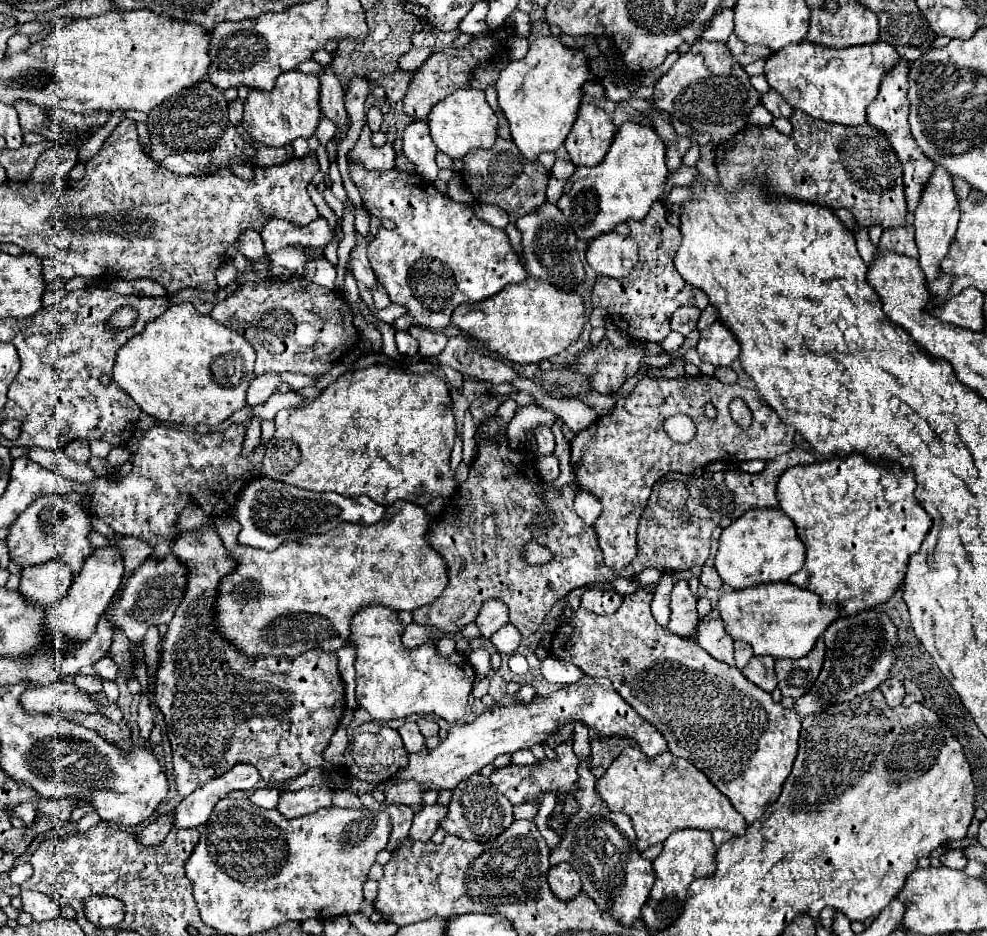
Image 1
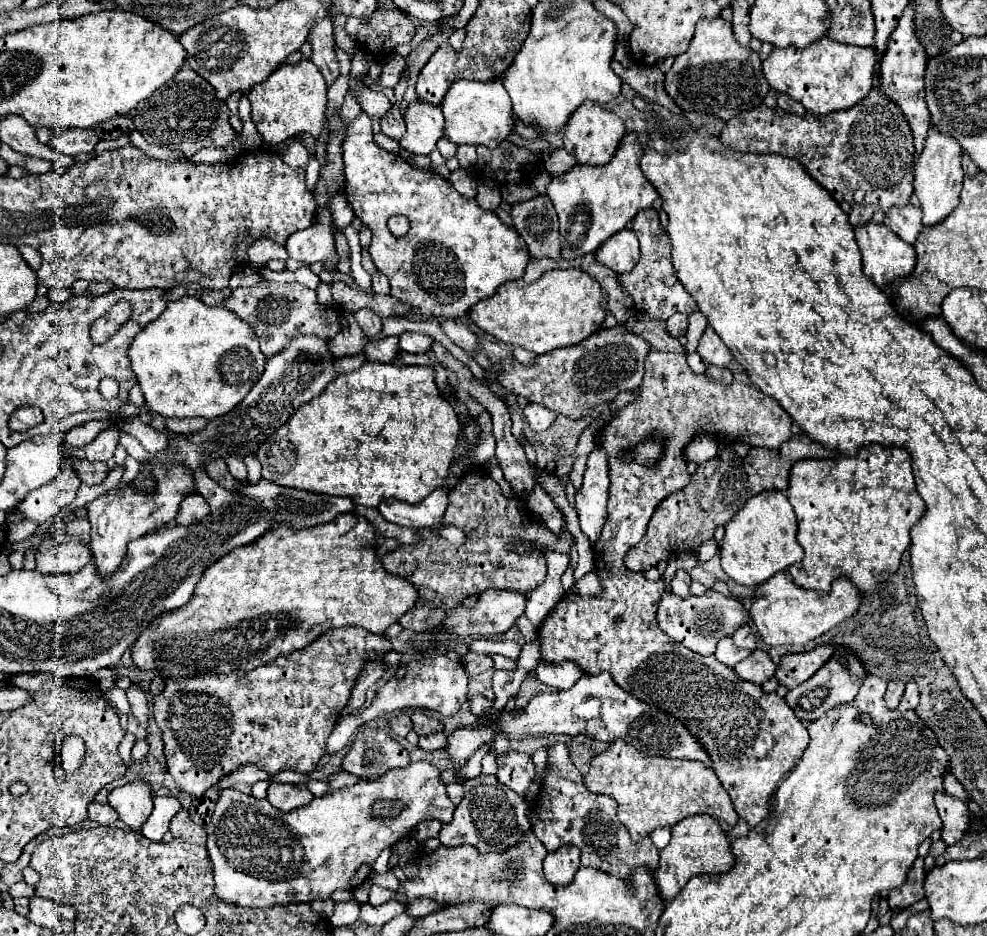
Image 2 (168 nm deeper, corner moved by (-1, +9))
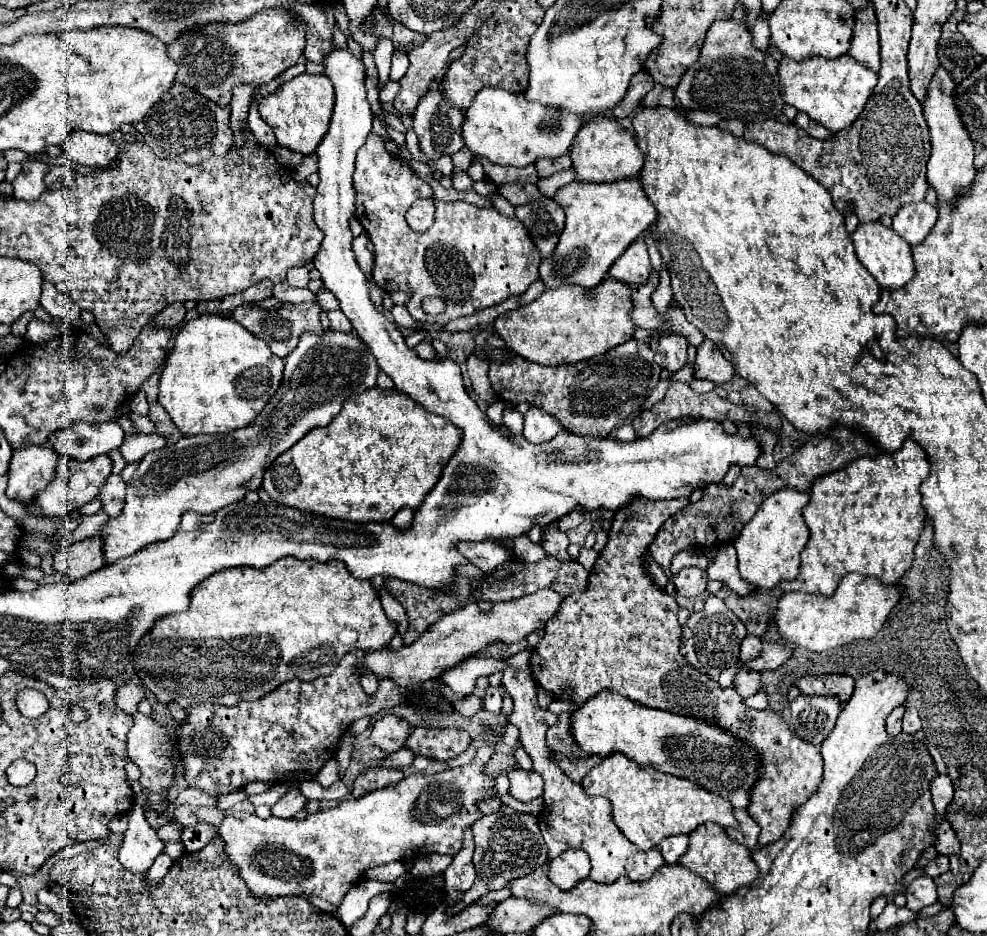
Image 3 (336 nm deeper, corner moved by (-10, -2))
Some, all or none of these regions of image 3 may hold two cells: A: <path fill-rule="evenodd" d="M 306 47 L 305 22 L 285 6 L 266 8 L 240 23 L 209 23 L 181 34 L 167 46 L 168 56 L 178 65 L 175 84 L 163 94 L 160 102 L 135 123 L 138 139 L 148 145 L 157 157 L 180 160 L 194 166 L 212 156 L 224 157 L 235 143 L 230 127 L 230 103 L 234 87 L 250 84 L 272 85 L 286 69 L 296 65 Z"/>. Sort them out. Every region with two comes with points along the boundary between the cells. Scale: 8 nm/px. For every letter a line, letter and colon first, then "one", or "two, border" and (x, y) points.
A: two, border (175, 83), (187, 84), (220, 106), (228, 106)

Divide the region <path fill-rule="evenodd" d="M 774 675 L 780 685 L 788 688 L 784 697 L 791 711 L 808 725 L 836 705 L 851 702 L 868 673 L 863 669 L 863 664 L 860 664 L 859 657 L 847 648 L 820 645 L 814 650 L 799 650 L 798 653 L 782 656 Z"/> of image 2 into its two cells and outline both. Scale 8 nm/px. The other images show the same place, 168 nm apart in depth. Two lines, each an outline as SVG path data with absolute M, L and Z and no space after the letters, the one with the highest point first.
M820 645L810 651L799 650L782 656L779 666L774 673L779 684L786 688L796 688L809 680L832 658L834 649L832 645Z
M839 646L833 649L832 658L816 674L800 686L788 689L786 696L784 696L791 711L806 725L819 719L824 712L828 712L836 705L851 702L858 694L860 684L868 676L866 669L863 669L863 664L859 662L859 657L855 656L853 652Z

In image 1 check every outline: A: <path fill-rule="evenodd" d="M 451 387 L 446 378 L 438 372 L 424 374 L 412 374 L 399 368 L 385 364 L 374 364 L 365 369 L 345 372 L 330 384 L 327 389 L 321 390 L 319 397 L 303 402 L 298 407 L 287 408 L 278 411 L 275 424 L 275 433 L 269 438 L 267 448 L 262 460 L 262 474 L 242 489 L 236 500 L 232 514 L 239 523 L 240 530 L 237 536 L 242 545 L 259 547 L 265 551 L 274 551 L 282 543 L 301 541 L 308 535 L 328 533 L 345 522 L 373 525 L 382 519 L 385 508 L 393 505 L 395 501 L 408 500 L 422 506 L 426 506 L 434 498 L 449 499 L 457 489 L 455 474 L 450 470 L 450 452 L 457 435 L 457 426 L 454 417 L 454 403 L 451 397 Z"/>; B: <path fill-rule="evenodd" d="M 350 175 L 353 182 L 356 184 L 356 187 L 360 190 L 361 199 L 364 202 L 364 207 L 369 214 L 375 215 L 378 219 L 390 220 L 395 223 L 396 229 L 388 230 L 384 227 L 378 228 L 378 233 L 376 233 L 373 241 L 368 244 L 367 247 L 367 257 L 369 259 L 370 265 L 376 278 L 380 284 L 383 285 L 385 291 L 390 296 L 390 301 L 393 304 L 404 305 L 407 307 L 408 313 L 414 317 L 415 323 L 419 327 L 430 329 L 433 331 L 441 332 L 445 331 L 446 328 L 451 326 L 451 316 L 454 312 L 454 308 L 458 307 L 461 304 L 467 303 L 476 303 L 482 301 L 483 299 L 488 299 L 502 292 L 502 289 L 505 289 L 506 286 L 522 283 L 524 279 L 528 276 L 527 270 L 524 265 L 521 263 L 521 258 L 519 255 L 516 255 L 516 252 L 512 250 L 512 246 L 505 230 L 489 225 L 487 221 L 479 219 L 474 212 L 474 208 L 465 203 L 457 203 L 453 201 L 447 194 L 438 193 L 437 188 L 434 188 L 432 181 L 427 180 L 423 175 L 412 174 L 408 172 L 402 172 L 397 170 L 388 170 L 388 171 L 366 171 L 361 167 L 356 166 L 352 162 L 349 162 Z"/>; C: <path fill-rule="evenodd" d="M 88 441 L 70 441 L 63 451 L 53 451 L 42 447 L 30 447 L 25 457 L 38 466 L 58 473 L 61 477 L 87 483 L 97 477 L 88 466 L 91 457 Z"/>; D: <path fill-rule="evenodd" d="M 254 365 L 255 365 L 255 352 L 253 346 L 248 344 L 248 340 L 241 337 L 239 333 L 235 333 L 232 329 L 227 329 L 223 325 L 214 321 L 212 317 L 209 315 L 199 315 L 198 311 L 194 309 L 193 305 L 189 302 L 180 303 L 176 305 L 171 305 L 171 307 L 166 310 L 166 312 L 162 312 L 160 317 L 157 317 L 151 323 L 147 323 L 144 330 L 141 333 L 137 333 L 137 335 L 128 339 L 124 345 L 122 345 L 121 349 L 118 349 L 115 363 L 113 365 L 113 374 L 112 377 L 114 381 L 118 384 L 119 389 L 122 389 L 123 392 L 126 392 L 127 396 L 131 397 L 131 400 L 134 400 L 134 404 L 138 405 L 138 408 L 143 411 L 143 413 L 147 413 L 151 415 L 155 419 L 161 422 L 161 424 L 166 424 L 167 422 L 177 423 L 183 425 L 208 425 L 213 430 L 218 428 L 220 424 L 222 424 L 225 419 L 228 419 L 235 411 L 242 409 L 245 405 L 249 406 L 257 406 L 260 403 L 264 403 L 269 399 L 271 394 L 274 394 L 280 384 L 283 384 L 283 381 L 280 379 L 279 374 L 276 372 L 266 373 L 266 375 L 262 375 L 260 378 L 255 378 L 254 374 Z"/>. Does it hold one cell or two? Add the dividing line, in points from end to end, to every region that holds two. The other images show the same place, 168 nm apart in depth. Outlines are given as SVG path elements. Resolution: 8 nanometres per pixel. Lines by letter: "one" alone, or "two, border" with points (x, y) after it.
A: two, border (262, 473), (275, 480), (314, 491), (332, 490), (344, 496), (364, 494), (385, 507)
B: one
C: two, border (63, 451), (71, 460), (86, 464)
D: two, border (255, 378), (246, 389), (247, 404)

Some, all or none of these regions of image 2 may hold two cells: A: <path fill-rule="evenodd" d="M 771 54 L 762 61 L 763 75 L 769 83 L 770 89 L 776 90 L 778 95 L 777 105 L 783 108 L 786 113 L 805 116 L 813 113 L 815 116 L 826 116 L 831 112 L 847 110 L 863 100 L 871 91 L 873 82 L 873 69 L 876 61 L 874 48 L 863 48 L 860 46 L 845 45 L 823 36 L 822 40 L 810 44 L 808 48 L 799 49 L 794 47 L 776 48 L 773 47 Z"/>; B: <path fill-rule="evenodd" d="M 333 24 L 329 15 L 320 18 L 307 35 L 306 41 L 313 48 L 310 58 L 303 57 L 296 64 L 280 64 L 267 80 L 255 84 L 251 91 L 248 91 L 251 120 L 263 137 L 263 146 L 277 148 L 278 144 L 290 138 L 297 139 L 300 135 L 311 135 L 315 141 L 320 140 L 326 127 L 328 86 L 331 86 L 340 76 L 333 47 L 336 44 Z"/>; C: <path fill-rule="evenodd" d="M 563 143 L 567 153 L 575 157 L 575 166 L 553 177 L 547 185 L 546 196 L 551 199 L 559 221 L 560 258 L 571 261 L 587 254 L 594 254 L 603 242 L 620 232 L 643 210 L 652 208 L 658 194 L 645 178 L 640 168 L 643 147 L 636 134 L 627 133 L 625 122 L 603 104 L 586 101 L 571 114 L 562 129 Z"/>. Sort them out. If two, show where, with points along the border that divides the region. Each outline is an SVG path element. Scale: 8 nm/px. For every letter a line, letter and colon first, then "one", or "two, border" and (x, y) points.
A: two, border (779, 94), (781, 92), (787, 94), (792, 99), (798, 101), (808, 112)
B: two, border (309, 59), (318, 68), (328, 85)
C: two, border (628, 133), (622, 138), (612, 158), (607, 163), (602, 165), (576, 163)

